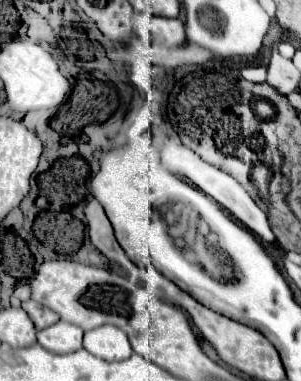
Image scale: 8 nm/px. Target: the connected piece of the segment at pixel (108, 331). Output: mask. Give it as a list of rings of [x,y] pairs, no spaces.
[[[99,326],[95,330],[85,332],[83,348],[107,362],[125,360],[133,354],[127,334],[117,326]]]

